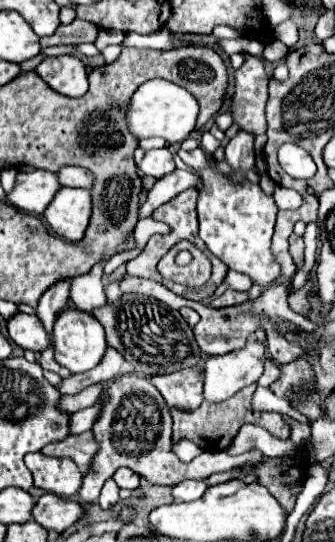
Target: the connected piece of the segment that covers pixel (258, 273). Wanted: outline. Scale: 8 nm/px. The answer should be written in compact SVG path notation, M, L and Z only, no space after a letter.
M198 147L194 151L178 151L180 159L198 169L198 177L202 179L202 185L198 187L198 221L200 221L200 239L206 243L206 247L228 265L228 269L244 273L252 279L254 285L266 287L272 281L280 277L280 265L270 253L270 239L274 231L274 221L278 207L272 197L264 195L258 183L228 183L222 173L212 171L206 167L210 161L206 153Z

